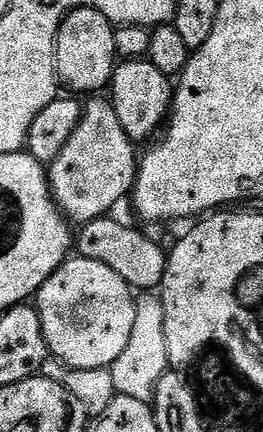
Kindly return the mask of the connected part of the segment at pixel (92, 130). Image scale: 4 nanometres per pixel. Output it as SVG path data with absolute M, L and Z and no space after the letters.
M89 98L84 101L81 110L81 121L75 128L75 134L67 138L59 158L55 158L53 164L48 165L49 186L53 190L53 198L57 202L58 208L65 213L66 217L74 225L90 224L92 220L100 220L108 217L109 212L121 199L128 197L137 184L137 166L139 163L139 152L136 152L135 142L123 130L123 125L119 123L118 116L115 115L112 103L108 99Z

